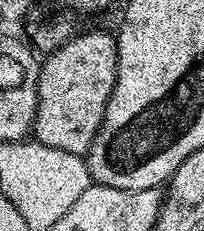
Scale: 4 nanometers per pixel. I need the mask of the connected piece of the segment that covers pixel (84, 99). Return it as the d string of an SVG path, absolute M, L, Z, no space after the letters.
M90 29L79 37L71 36L45 60L38 70L38 110L33 136L42 145L85 155L96 139L108 99L116 87L118 38L113 32Z

